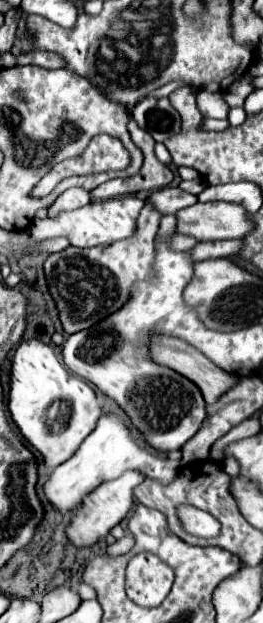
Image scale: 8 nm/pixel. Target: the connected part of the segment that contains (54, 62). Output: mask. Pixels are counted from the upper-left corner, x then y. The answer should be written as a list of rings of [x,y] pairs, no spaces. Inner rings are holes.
[[[33,51],[33,53],[23,53],[17,57],[19,65],[37,65],[45,69],[59,69],[65,67],[65,59],[59,53],[53,51]]]

